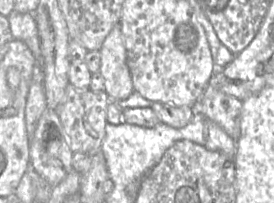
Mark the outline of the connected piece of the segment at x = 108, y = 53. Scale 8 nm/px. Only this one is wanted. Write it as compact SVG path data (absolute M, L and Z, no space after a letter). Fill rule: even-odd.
M119 23L106 36L99 52L99 73L103 77L104 91L110 100L125 100L134 92L134 88Z

